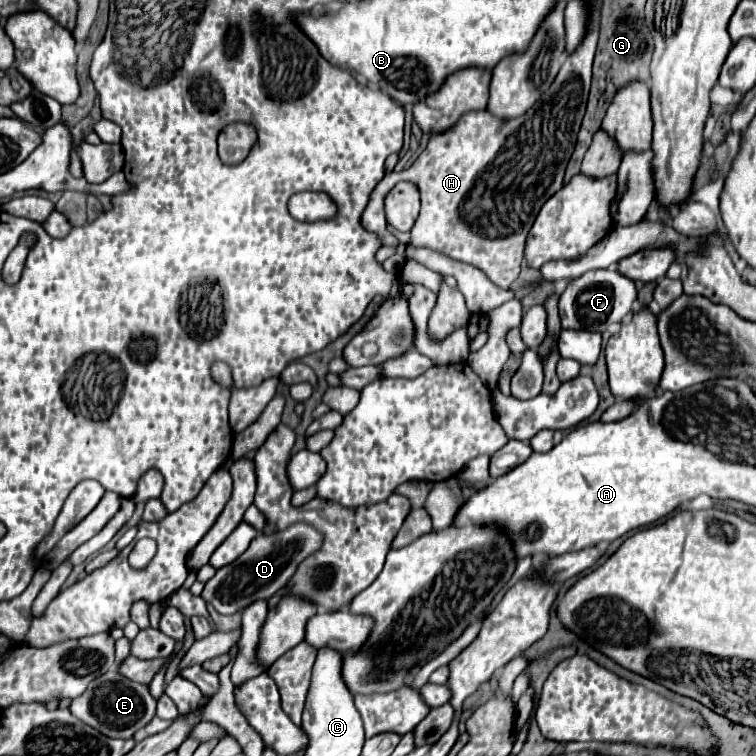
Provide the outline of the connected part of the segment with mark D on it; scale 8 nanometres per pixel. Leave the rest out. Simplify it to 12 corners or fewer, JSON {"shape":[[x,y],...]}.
{"shape":[[310,523],[258,535],[204,585],[222,615],[268,601],[322,547]]}

